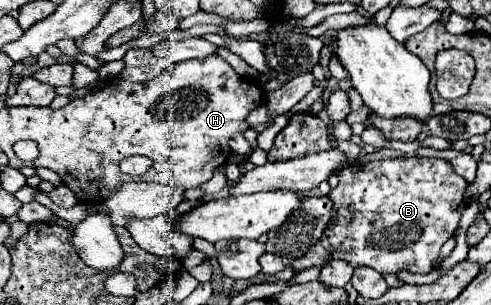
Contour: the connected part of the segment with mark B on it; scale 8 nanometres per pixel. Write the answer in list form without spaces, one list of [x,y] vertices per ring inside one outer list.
[[[409,157],[409,159],[387,159],[387,161],[369,161],[363,165],[351,165],[337,173],[339,185],[331,189],[329,199],[337,207],[337,223],[327,227],[323,239],[309,249],[309,253],[301,259],[293,261],[297,271],[307,269],[311,265],[325,265],[331,259],[345,259],[353,267],[367,265],[379,273],[397,273],[407,269],[411,273],[431,273],[435,263],[439,261],[439,253],[443,243],[455,233],[461,213],[465,209],[465,189],[469,183],[453,171],[453,167],[443,159],[425,159],[425,157]]]

